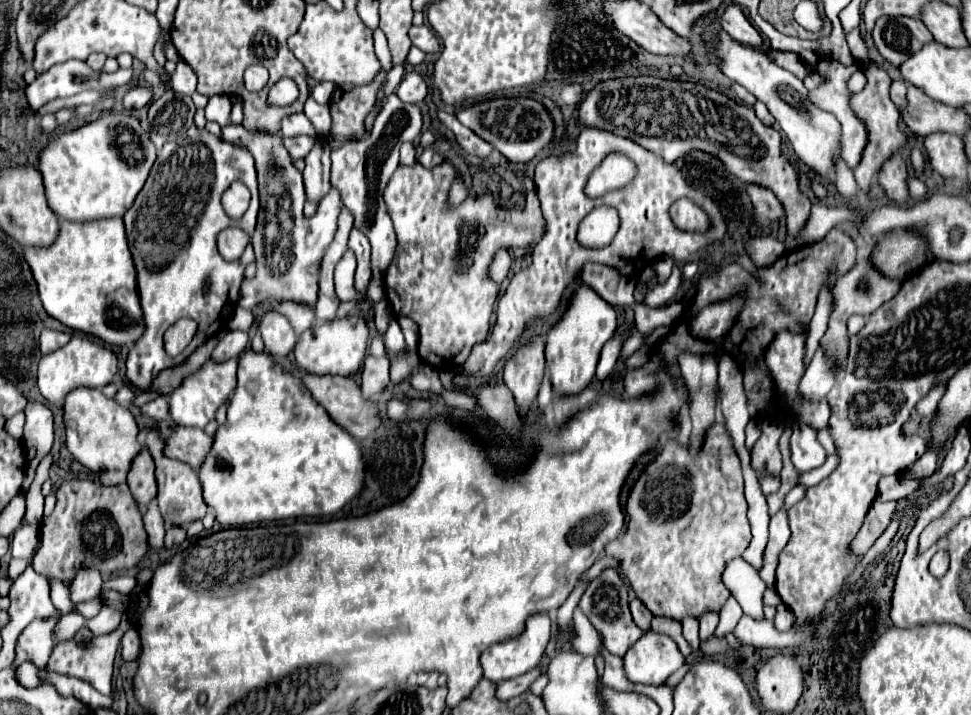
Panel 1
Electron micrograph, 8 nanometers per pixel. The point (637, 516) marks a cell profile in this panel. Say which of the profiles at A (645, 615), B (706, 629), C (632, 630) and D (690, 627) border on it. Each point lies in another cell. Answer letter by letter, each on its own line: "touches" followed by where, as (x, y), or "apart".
A: touches (645, 605)
B: touches (708, 612)
C: touches (624, 578)
D: touches (689, 616)

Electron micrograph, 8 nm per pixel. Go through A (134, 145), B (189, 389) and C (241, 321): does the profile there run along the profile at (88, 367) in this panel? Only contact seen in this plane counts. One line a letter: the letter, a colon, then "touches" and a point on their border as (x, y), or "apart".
A: apart
B: apart
C: apart

